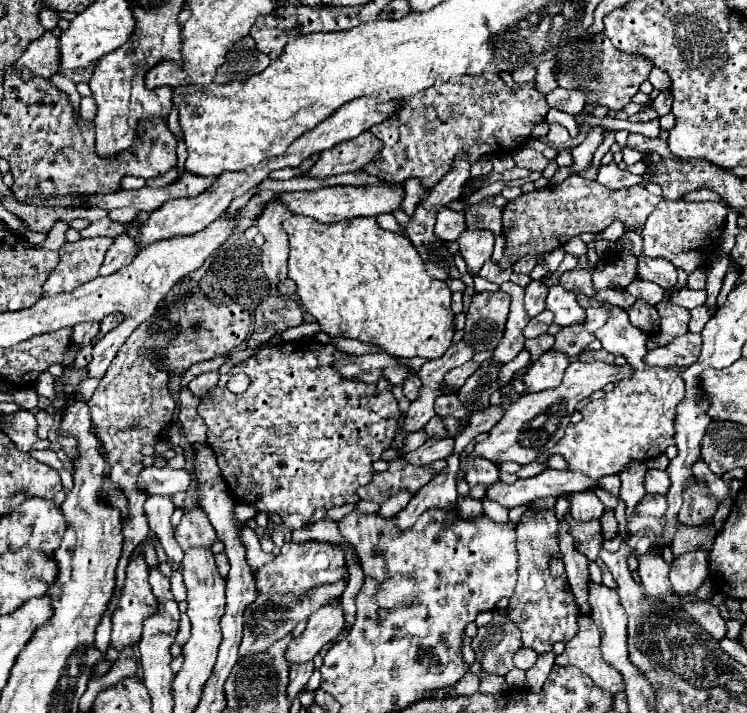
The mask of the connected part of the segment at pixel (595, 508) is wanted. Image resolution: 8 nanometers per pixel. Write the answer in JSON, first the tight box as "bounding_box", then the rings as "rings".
{"bounding_box":[572,490,604,522],"rings":[[[584,490],[578,494],[572,494],[572,518],[578,522],[588,522],[594,518],[600,518],[604,510],[604,504],[598,500],[598,496],[592,490]]]}

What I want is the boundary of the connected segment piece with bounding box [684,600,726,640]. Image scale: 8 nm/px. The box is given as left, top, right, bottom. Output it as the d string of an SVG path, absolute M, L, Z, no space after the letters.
M692 600L684 604L684 610L716 640L724 638L726 634L726 622L720 616L718 608L710 604L710 600Z

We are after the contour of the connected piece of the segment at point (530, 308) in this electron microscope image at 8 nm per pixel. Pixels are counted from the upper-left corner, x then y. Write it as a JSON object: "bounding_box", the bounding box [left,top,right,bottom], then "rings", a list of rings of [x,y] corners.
{"bounding_box":[526,280,548,316],"rings":[[[532,280],[528,286],[526,286],[526,312],[528,316],[536,316],[544,310],[544,296],[548,294],[548,286],[544,282],[536,282]]]}

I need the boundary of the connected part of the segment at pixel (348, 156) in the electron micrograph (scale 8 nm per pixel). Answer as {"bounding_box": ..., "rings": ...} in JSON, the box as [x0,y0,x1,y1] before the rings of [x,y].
{"bounding_box":[308,130,382,178],"rings":[[[366,130],[352,140],[336,144],[330,150],[324,150],[312,166],[312,170],[308,172],[308,176],[326,178],[344,172],[358,172],[376,156],[376,152],[380,152],[380,148],[382,142],[370,130]]]}

